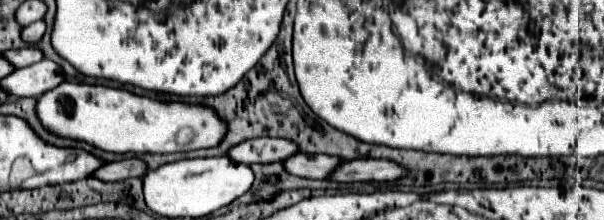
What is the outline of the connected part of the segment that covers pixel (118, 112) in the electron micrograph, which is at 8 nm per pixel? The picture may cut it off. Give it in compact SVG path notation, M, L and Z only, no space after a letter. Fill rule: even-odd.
M63 82L39 98L37 114L41 124L57 136L83 140L101 150L121 154L123 152L169 154L213 148L227 134L227 122L219 118L219 114L211 106L187 102L161 102L147 96L137 96L123 88L99 84ZM181 128L193 130L193 136L187 144L177 142L177 134Z

